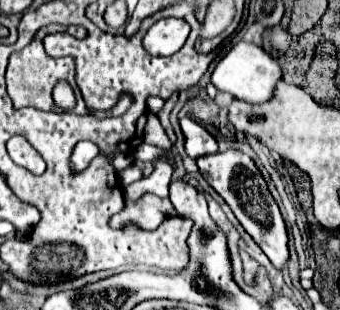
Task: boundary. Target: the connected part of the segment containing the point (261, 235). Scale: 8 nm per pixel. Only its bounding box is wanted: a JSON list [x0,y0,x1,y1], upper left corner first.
[197,151,289,269]

